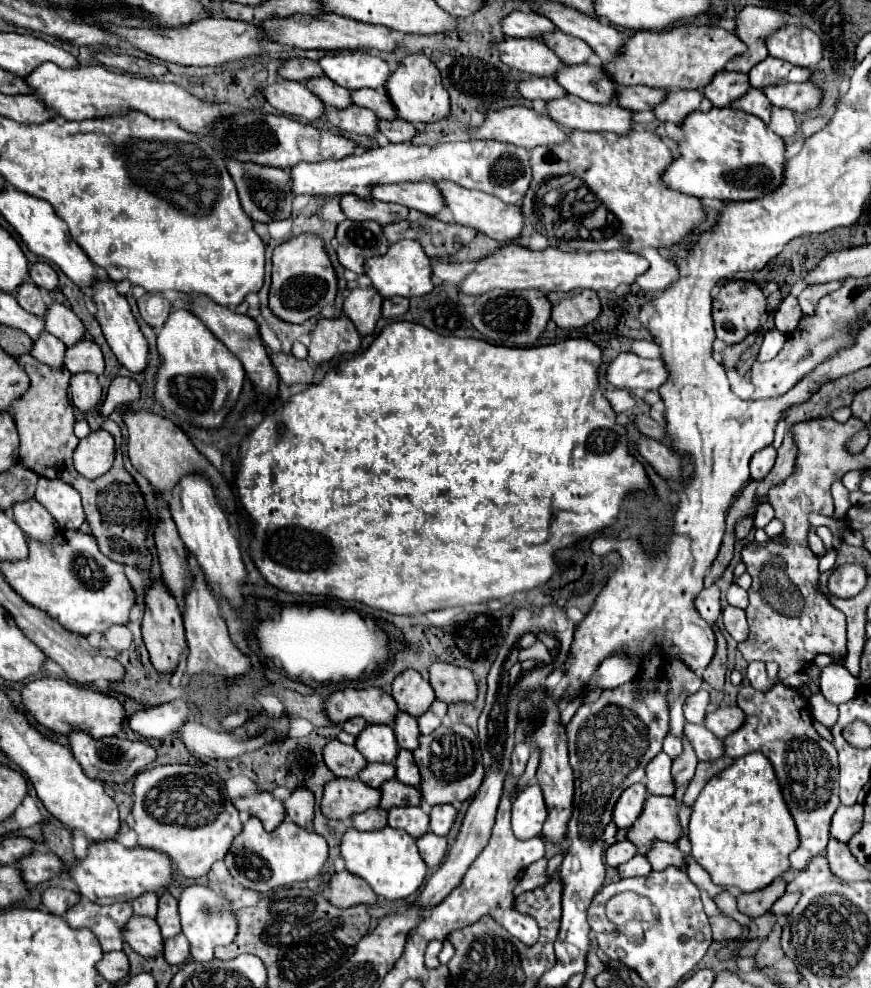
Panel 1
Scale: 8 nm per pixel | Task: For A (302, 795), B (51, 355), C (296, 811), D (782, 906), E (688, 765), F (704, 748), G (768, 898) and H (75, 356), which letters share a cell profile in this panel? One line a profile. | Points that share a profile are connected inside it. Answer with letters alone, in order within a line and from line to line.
A C
B
D
E
F
G
H

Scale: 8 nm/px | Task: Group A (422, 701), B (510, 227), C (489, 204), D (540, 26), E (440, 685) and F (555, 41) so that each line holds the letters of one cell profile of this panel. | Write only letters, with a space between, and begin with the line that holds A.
A
B C
D
E
F

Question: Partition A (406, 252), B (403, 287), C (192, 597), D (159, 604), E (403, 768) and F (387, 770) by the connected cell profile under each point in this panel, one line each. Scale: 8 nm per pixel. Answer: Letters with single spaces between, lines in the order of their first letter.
A B
C
D
E
F

